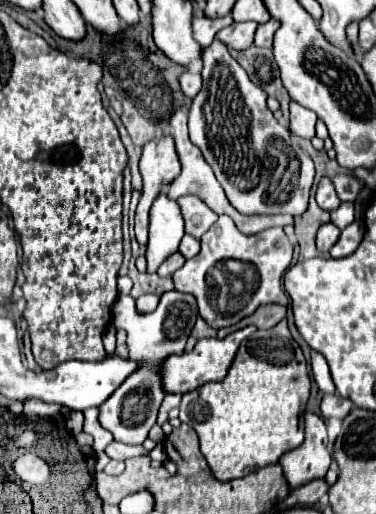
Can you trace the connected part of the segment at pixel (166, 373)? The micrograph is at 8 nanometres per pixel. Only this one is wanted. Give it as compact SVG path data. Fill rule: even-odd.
M253 325L243 328L243 330L237 330L229 336L225 336L223 340L219 338L201 338L195 348L191 352L185 352L181 356L171 356L165 360L163 364L163 388L165 392L179 392L179 394L185 394L189 390L195 390L207 382L219 382L225 378L235 354L237 354L237 348L243 340L248 339L257 328Z

